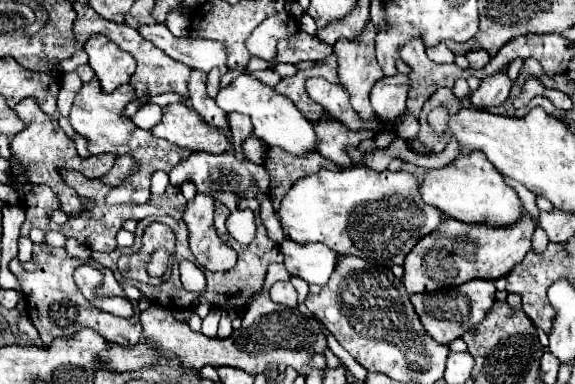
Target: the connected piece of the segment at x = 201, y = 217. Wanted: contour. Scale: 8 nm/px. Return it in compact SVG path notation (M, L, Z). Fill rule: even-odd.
M198 192L196 198L188 202L182 220L186 222L186 226L188 226L188 230L190 230L190 250L192 250L192 254L196 256L198 264L200 264L202 268L210 270L210 272L226 272L226 270L234 268L234 264L236 264L236 252L234 252L234 248L226 246L226 244L218 238L218 234L216 234L216 230L214 230L214 224L212 224L212 214L214 214L214 200L212 200L210 196Z

